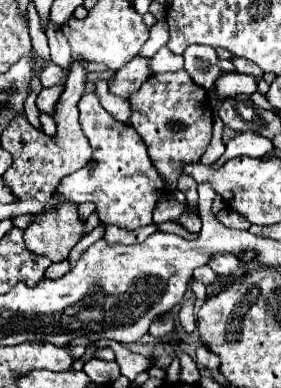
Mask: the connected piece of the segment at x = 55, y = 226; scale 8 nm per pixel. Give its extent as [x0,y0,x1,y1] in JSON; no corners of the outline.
[24,203,84,263]

